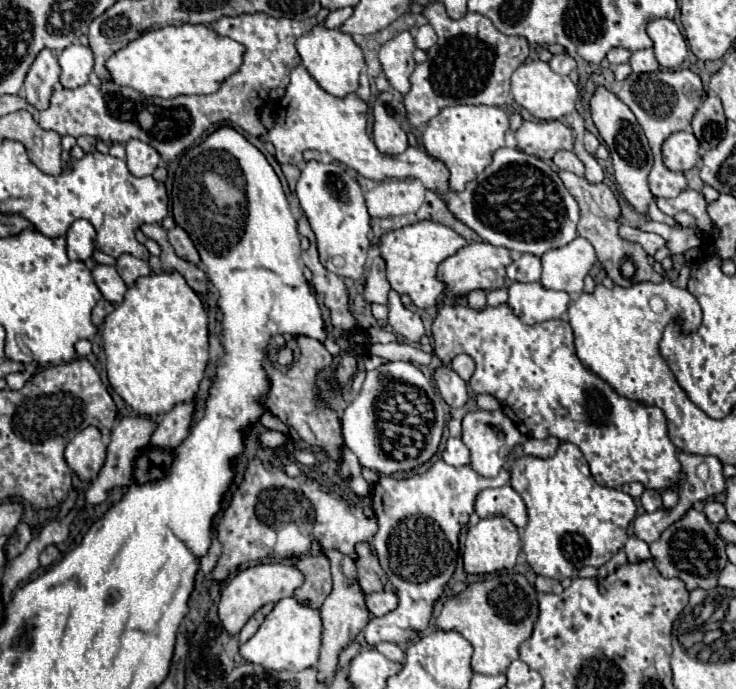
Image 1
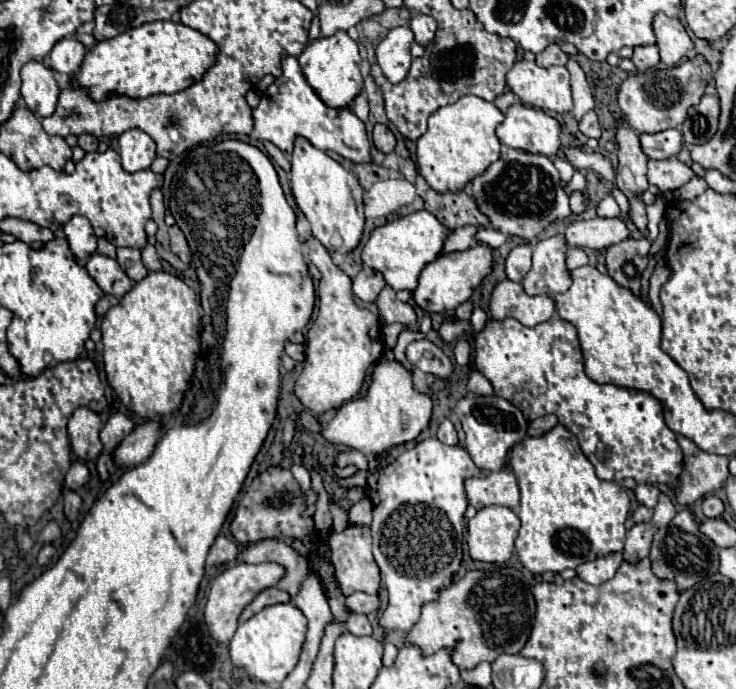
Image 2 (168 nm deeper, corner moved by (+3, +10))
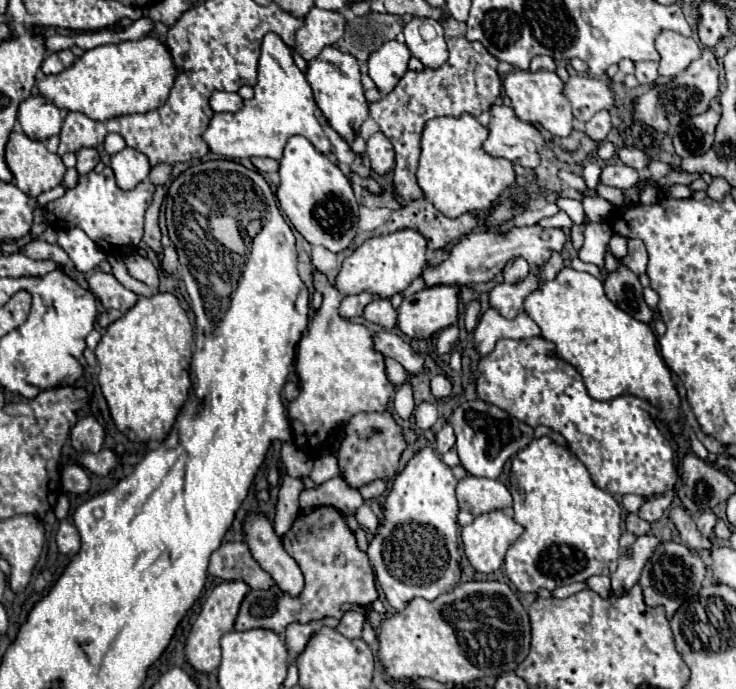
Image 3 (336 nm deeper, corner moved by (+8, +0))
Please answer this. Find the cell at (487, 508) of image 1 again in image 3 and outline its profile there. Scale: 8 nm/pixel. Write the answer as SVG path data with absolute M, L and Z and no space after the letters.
M464 476L458 482L456 496L458 496L460 510L470 512L472 516L492 510L504 510L512 506L510 490L502 482L490 478Z

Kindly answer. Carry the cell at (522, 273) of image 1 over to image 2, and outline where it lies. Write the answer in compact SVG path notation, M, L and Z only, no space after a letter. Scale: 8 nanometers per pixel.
M531 244L515 246L515 248L509 252L507 264L505 264L505 272L507 272L507 278L509 278L509 280L521 282L521 280L525 278L525 274L531 270L531 254L533 254Z

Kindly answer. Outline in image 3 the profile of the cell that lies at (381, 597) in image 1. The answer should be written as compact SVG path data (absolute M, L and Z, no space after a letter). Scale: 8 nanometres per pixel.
M360 610L356 612L346 612L342 618L340 618L340 624L336 626L336 630L354 640L354 638L360 638L360 632L362 632L362 626L364 626L364 614Z

